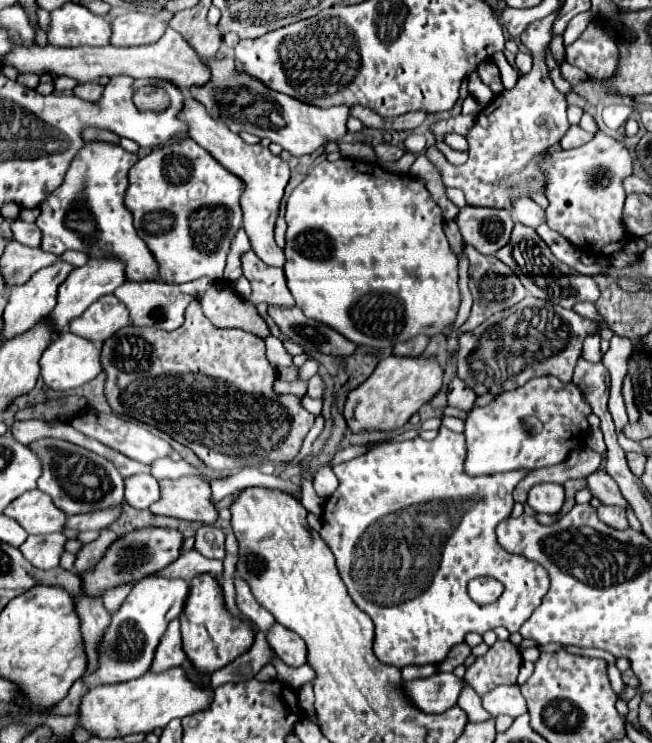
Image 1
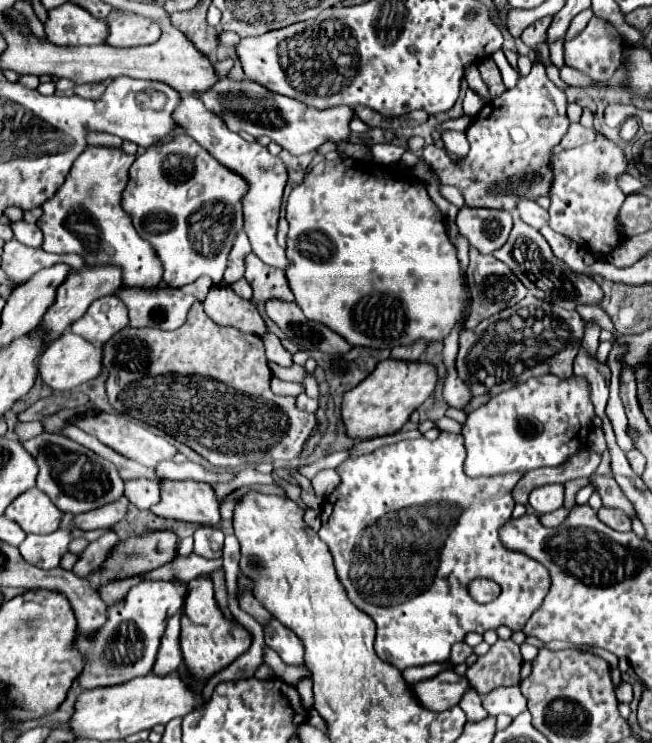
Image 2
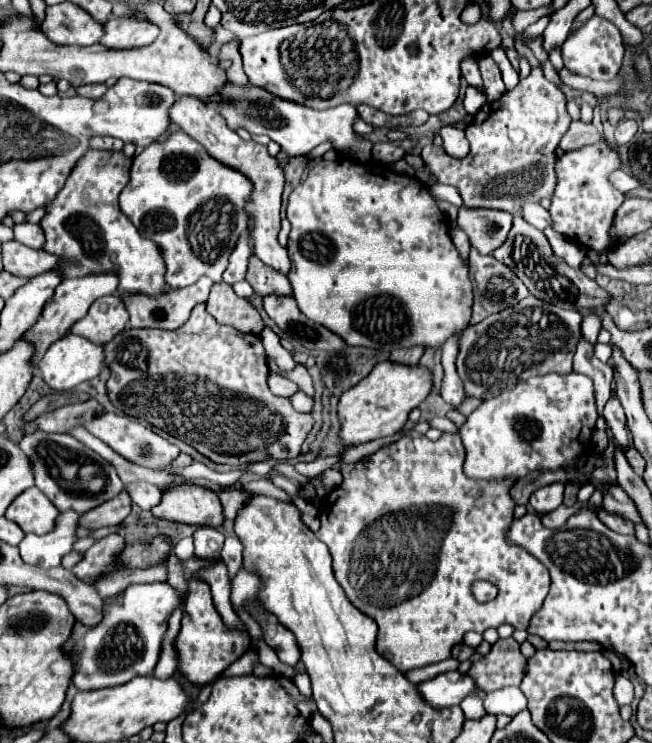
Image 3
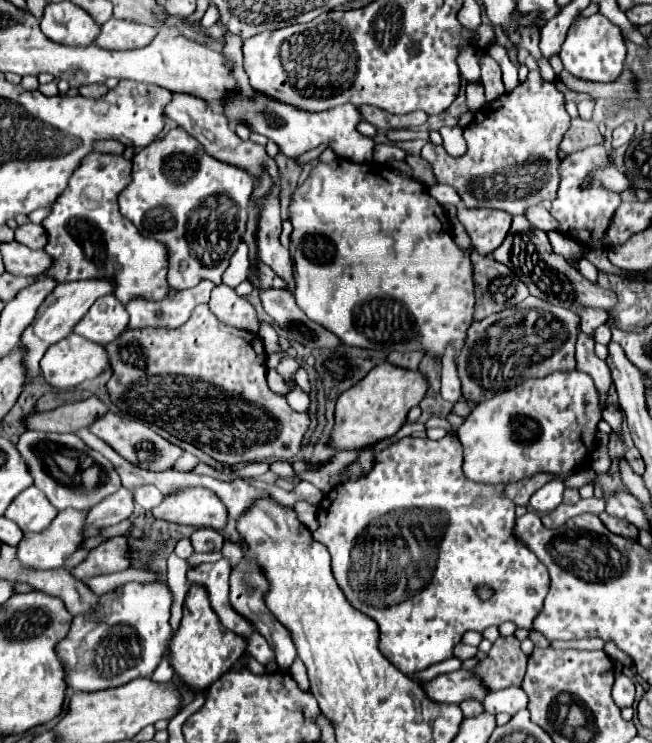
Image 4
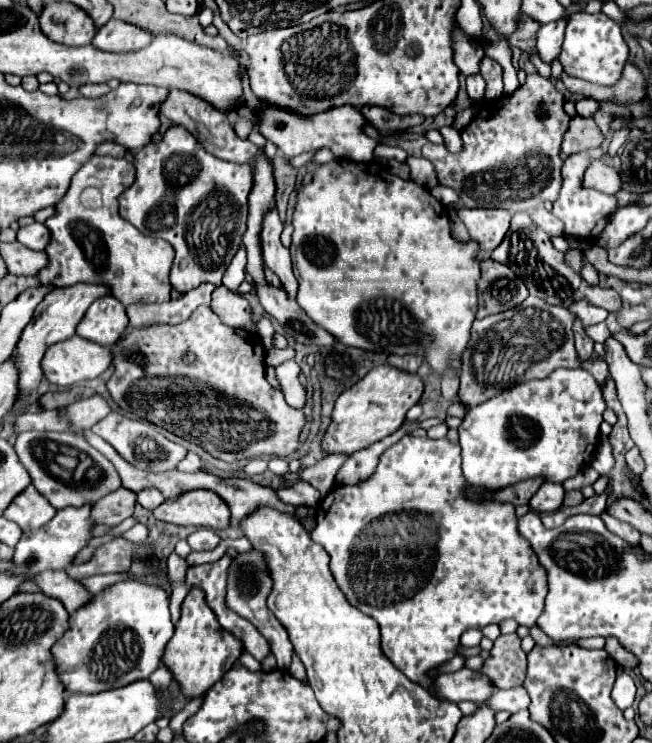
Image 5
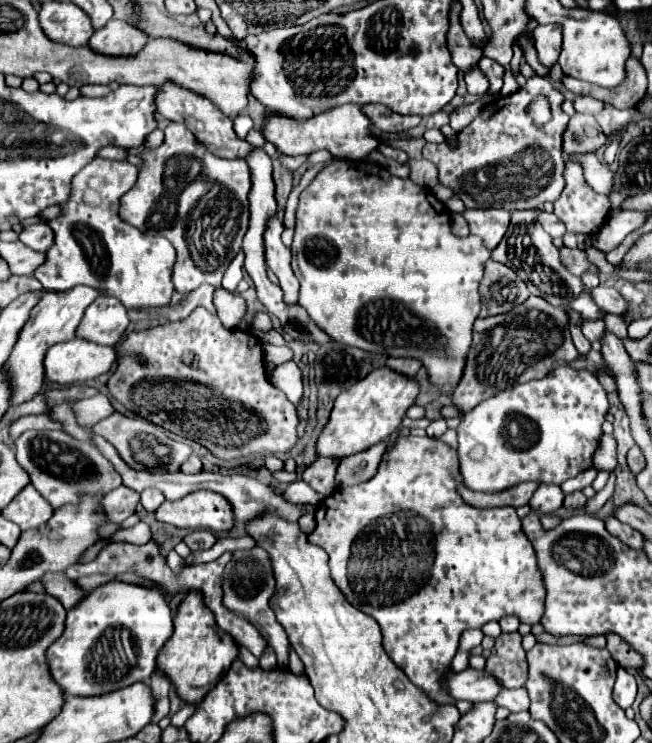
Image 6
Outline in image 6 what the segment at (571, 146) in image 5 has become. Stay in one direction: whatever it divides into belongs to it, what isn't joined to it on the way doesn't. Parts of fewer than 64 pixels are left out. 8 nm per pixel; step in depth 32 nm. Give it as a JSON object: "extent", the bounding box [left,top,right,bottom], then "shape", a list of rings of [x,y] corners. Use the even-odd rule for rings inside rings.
{"extent":[564,114,608,154],"shape":[[[574,114],[564,130],[564,154],[576,154],[576,152],[596,152],[604,144],[608,144],[608,138],[600,130],[594,116],[586,114]]]}

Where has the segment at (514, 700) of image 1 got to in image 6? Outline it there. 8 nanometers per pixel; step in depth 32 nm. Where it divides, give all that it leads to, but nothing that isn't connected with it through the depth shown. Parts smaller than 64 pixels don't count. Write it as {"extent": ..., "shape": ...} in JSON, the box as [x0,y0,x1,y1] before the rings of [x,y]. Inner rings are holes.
{"extent":[496,688,530,712],"shape":[[[518,688],[518,690],[504,690],[496,700],[498,706],[508,708],[510,712],[522,712],[529,709],[530,698],[526,688]]]}

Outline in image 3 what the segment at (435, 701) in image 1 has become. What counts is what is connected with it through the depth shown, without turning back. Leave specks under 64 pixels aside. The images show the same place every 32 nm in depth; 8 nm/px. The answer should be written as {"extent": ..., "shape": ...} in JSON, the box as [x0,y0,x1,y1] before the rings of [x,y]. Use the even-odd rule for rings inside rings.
{"extent":[418,670,480,708],"shape":[[[458,670],[454,672],[444,672],[428,682],[418,684],[424,700],[436,708],[446,708],[460,704],[468,694],[480,694],[476,682]]]}

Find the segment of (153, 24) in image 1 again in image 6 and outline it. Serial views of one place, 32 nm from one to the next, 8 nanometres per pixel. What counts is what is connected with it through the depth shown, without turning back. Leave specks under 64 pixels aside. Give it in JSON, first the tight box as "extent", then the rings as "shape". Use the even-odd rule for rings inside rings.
{"extent":[88,20,148,56],"shape":[[[110,20],[104,28],[92,34],[88,46],[104,56],[136,56],[146,42],[148,36],[144,36],[144,32],[124,24],[122,20]]]}

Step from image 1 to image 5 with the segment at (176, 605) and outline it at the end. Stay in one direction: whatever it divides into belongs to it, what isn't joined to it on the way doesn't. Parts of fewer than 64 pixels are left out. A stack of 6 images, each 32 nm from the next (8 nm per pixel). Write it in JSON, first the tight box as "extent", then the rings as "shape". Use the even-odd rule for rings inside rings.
{"extent":[52,582,174,694],"shape":[[[142,582],[112,584],[102,592],[94,594],[90,602],[84,604],[80,610],[70,614],[68,630],[52,646],[58,680],[72,694],[98,694],[112,688],[128,686],[136,680],[148,680],[148,676],[160,666],[160,652],[164,652],[164,644],[172,638],[172,632],[174,632],[174,624],[170,620],[166,590]]]}

